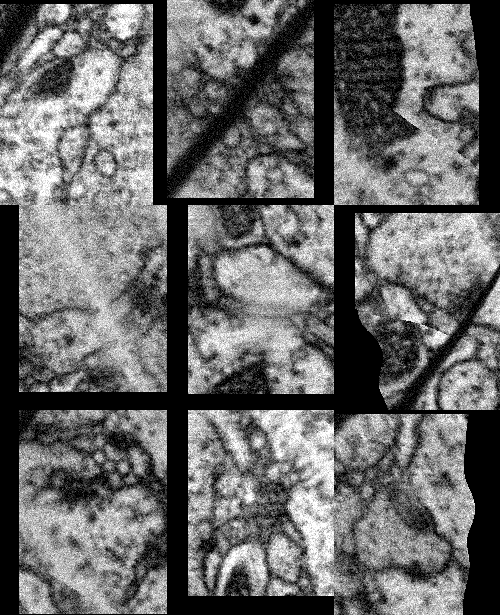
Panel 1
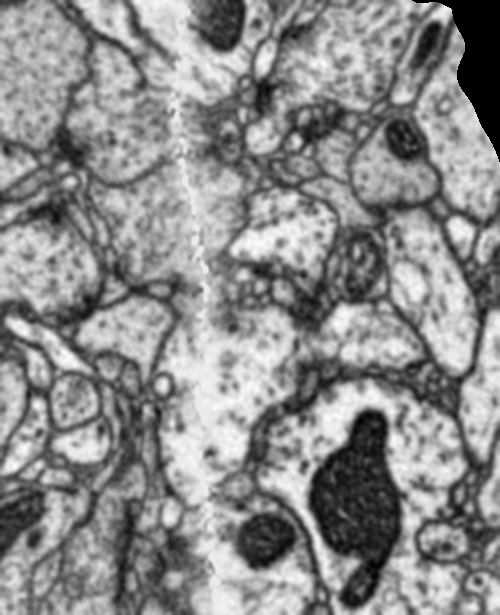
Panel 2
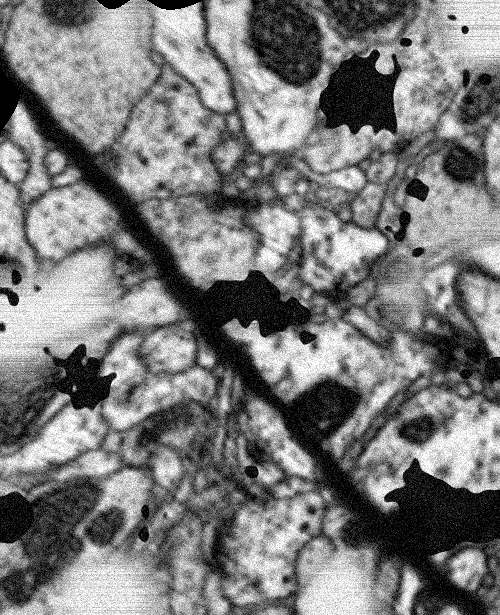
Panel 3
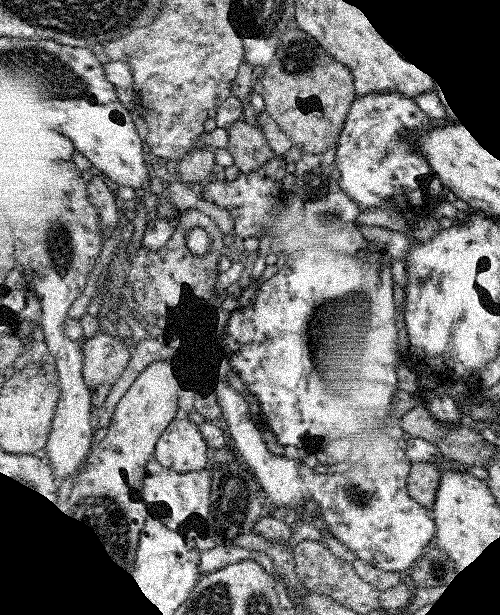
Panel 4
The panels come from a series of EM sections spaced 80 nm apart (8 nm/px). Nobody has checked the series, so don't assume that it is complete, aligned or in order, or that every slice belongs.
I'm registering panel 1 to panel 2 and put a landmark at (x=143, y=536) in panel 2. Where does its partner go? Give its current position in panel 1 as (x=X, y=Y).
(x=222, y=495)

